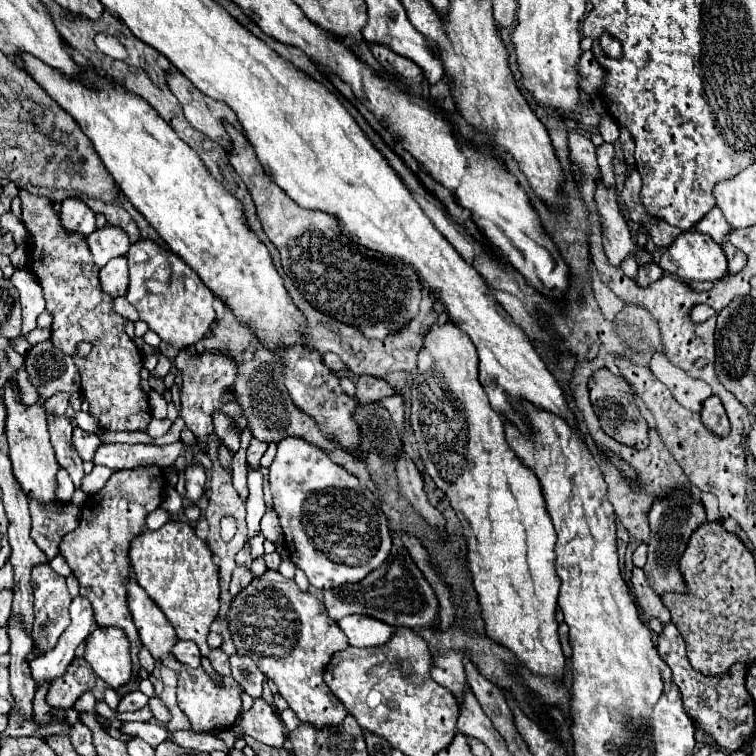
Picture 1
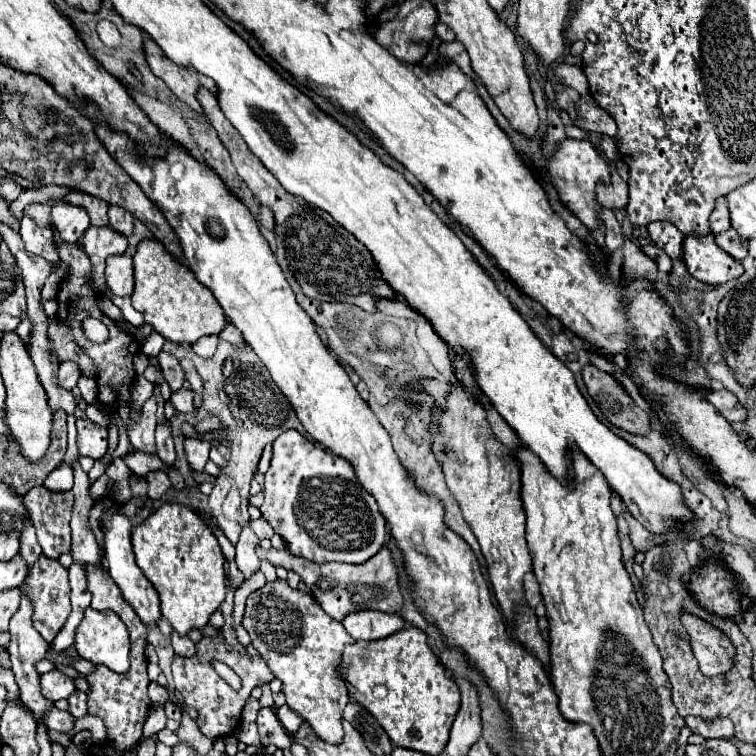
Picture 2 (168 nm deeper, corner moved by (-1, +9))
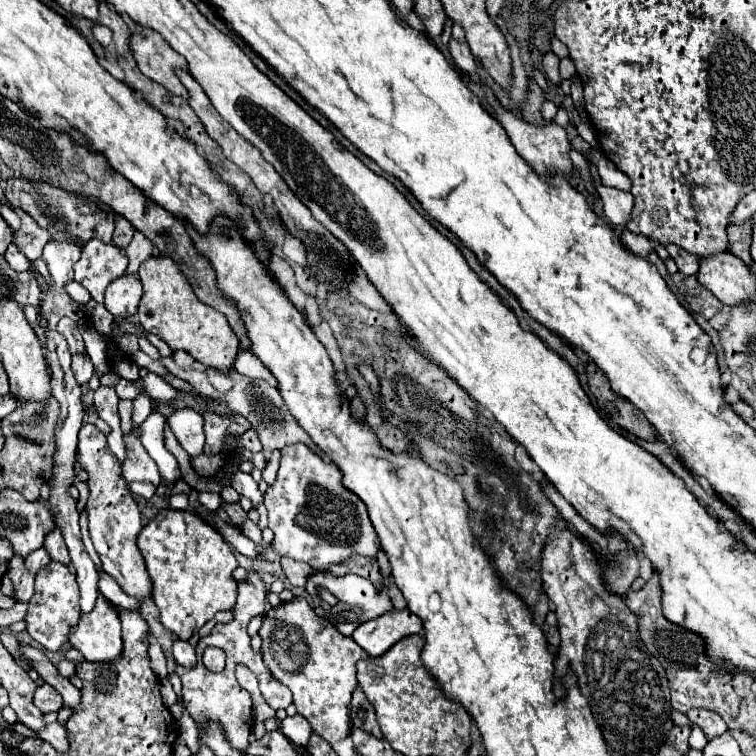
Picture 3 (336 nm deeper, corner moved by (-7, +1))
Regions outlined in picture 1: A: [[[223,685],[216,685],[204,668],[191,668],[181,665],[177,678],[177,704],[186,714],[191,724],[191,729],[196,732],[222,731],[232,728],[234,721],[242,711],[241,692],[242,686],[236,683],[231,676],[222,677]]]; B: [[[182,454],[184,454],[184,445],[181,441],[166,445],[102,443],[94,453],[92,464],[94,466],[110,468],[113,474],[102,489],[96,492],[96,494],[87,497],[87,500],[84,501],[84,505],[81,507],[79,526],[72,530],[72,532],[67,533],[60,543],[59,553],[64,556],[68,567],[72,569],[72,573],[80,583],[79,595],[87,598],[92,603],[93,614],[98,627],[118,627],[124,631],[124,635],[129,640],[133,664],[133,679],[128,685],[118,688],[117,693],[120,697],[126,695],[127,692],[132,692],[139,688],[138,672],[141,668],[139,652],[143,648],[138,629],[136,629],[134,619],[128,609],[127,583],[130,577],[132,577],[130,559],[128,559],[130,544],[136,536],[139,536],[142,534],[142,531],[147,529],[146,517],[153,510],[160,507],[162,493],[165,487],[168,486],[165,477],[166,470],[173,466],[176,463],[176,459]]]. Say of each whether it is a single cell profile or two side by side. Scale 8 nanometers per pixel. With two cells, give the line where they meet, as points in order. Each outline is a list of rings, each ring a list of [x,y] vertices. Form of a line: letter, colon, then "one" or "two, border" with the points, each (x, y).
A: one
B: two, border (165, 470), (159, 465), (147, 464), (139, 465), (128, 471), (113, 473)

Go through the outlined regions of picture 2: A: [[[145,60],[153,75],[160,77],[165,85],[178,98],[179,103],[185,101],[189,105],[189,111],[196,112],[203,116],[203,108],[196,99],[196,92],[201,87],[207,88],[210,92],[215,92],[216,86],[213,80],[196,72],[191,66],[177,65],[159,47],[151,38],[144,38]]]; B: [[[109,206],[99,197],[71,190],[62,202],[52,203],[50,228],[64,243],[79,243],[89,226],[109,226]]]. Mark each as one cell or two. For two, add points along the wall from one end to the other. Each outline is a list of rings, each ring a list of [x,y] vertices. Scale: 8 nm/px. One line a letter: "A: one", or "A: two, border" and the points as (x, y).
A: one
B: two, border (63, 200), (81, 207), (86, 212), (90, 225)

